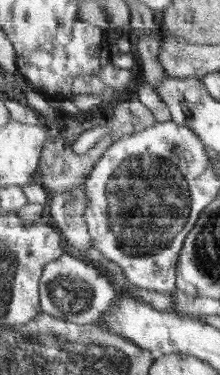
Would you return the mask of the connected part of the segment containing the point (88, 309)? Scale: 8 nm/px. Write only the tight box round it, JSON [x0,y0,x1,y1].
[40,250,117,323]

